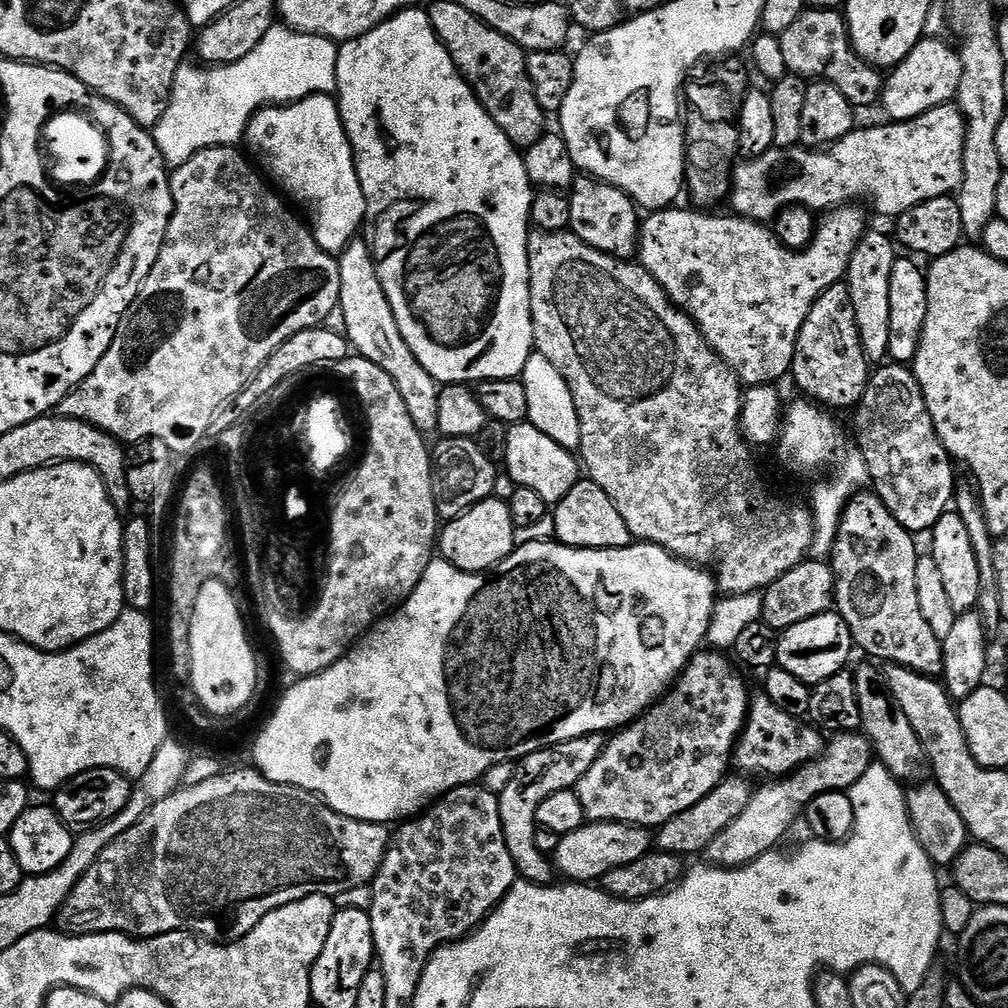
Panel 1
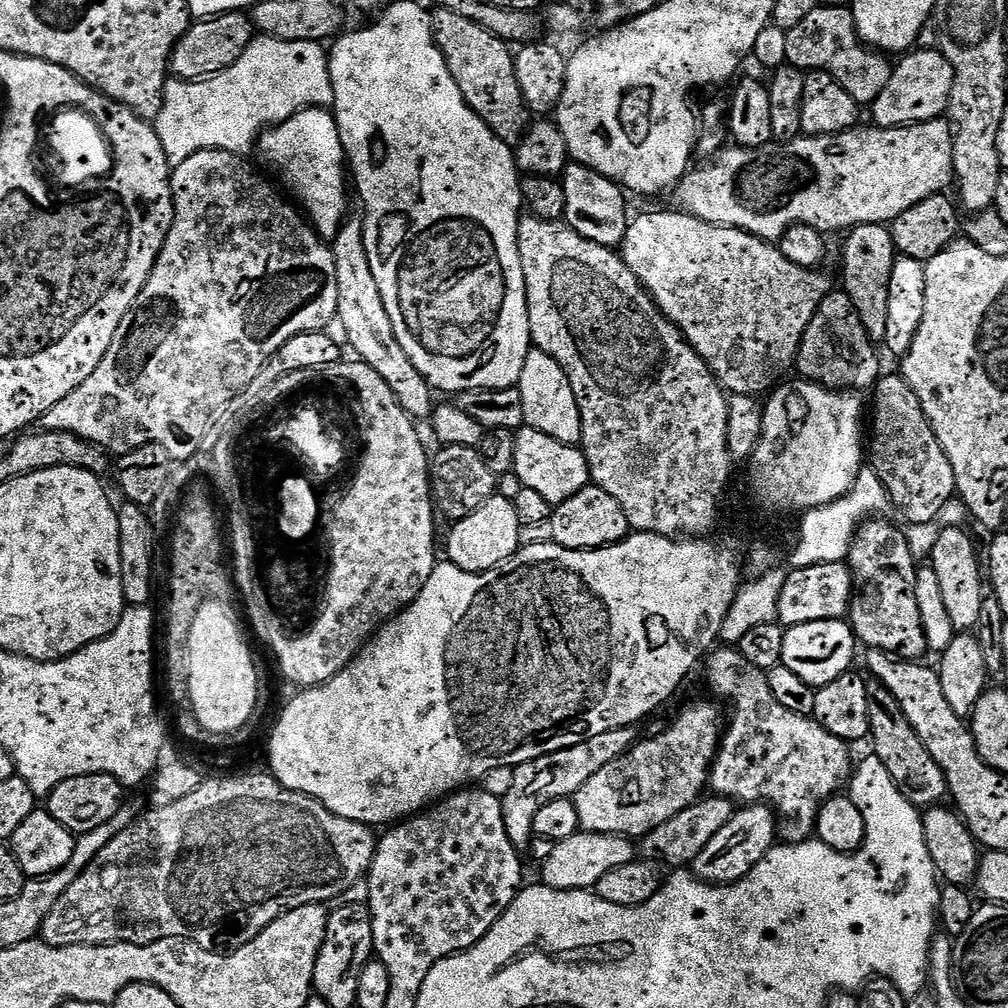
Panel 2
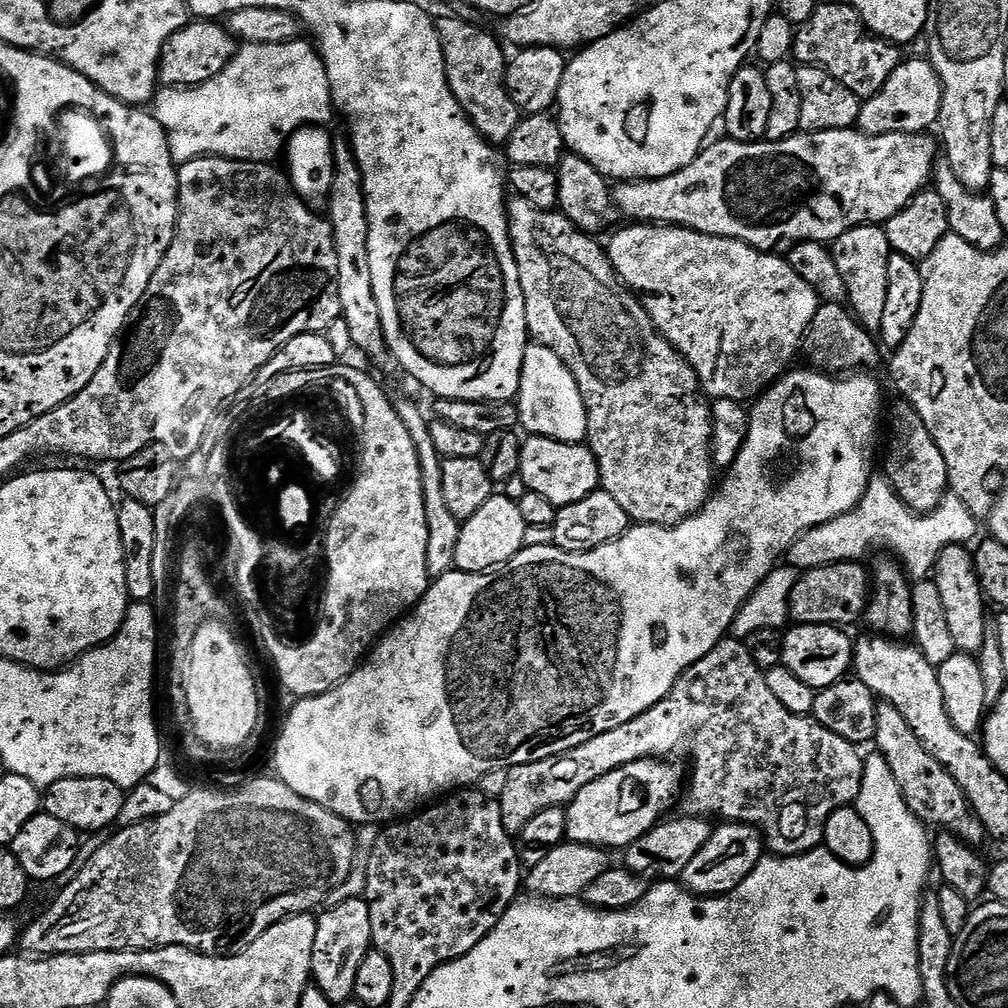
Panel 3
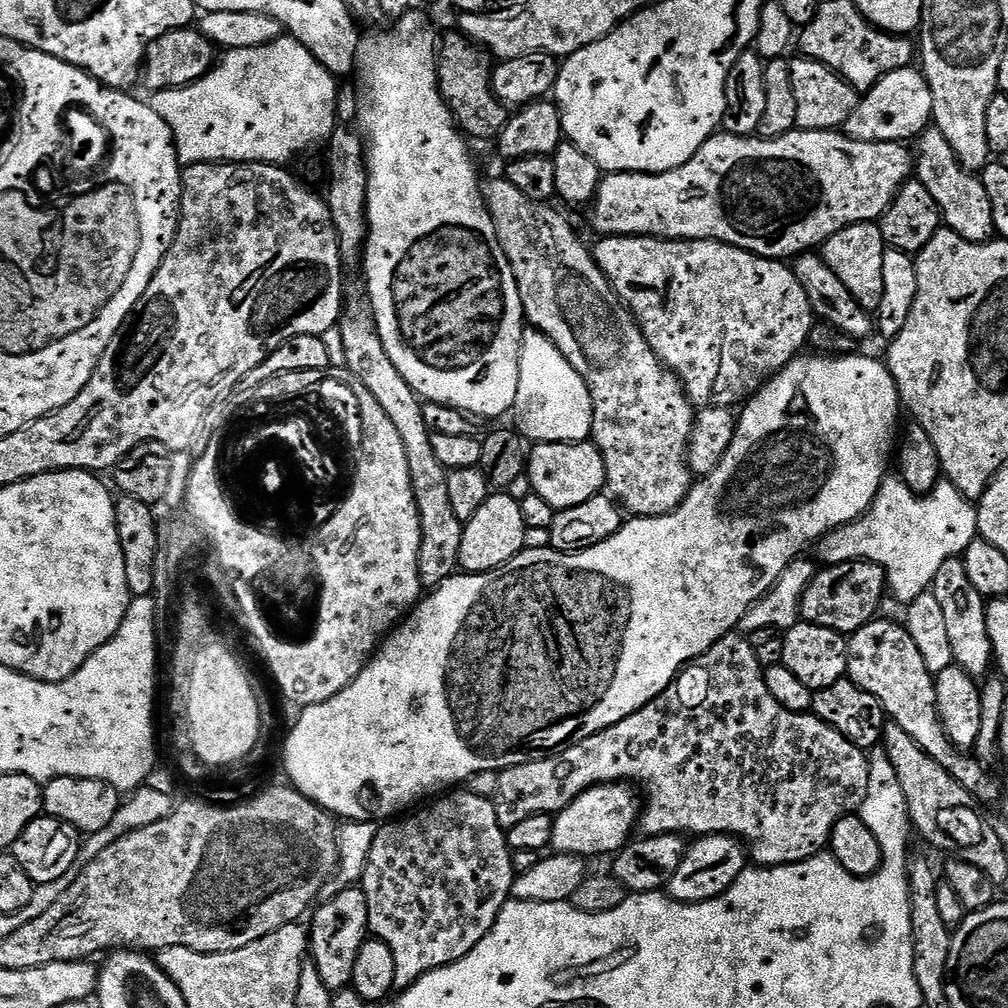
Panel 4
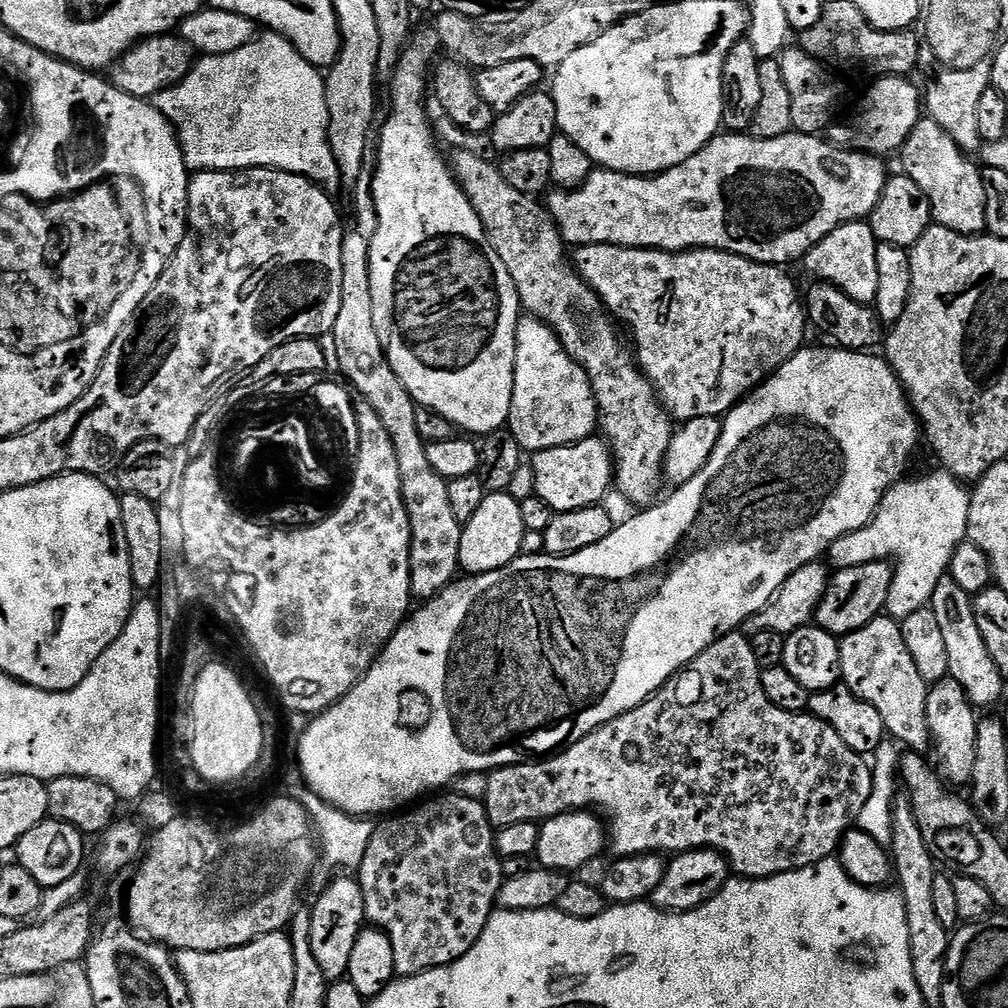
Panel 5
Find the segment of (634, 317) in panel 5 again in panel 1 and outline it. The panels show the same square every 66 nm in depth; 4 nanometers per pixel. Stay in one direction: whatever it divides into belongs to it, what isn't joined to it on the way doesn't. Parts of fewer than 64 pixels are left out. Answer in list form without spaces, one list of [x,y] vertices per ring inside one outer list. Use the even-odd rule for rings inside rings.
[[[673,206],[663,210],[656,210],[651,213],[649,220],[645,219],[640,225],[640,238],[638,241],[638,262],[643,268],[651,274],[662,286],[665,294],[672,299],[676,307],[689,316],[692,321],[700,328],[700,333],[704,335],[704,341],[716,351],[716,355],[736,373],[736,377],[745,385],[770,384],[775,385],[783,376],[787,377],[792,371],[792,360],[796,355],[796,343],[798,334],[814,306],[814,302],[830,286],[841,283],[848,275],[850,258],[858,246],[858,242],[866,231],[864,225],[865,209],[860,206],[844,206],[839,210],[832,210],[827,213],[816,225],[816,237],[812,239],[811,244],[803,250],[787,248],[783,242],[776,237],[775,231],[771,227],[755,220],[745,220],[743,216],[727,214],[728,216],[708,216],[707,211],[693,210],[691,207],[680,208]]]

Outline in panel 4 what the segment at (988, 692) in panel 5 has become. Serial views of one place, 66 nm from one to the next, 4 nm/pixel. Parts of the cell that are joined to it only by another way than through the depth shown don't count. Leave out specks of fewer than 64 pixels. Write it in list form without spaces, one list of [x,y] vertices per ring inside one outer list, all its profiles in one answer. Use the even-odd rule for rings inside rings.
[[[957,558],[944,562],[942,568],[938,570],[936,580],[933,581],[930,590],[938,598],[939,605],[942,606],[955,667],[966,669],[973,678],[983,677],[989,671],[987,668],[991,669],[994,664],[990,634],[986,630],[984,621],[986,597],[978,594],[978,590],[974,590],[970,578],[966,574],[963,559]]]

